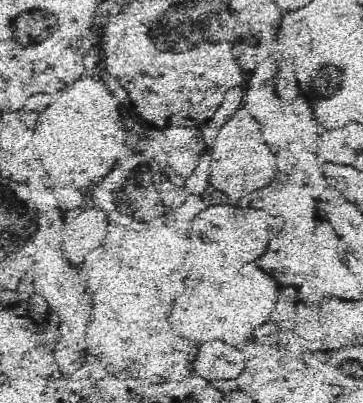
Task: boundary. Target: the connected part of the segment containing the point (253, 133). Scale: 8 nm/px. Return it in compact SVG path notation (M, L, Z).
M242 108L240 112L236 112L220 130L214 146L212 146L214 154L214 164L210 170L210 184L222 192L224 196L228 196L230 200L238 200L242 196L248 196L260 188L270 186L274 174L276 174L276 166L274 166L274 156L268 152L260 126L258 122L250 116L250 112L246 108Z

